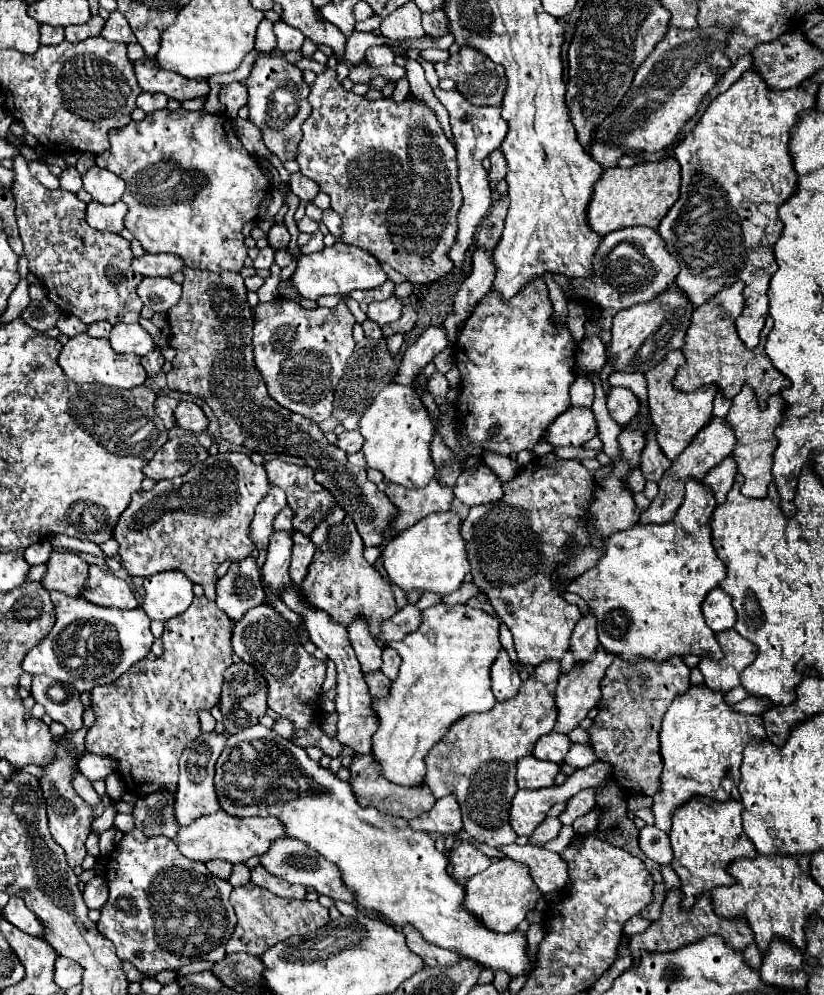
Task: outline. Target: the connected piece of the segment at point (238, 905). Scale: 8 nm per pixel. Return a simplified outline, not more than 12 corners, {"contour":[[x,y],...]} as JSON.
{"contour":[[235,888],[227,954],[259,956],[329,922],[319,902]]}

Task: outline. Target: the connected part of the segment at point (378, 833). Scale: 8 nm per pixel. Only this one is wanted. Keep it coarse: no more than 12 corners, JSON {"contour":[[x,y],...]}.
{"contour":[[261,724],[215,792],[333,862],[383,922],[511,978],[527,934],[489,930],[405,818]]}

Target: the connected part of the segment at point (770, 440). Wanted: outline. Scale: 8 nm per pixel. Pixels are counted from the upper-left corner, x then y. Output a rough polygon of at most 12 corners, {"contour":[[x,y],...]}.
{"contour":[[749,384],[733,398],[741,492],[767,496],[775,428],[787,402],[775,394],[759,408]]}

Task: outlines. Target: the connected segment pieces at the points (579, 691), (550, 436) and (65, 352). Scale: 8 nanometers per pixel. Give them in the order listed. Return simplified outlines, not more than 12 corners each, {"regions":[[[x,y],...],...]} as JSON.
{"regions":[[[597,646],[589,662],[559,678],[555,732],[571,732],[599,704],[615,654]],[[593,412],[559,414],[541,440],[553,448],[583,446],[597,436]],[[73,336],[59,364],[73,382],[115,388],[145,384],[135,354],[109,340]]]}

